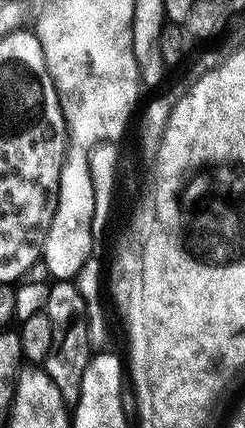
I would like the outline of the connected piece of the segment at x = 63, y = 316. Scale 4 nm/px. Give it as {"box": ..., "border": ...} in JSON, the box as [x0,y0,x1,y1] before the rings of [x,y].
{"box":[43,281,95,405],"border":[[[53,281],[48,284],[49,292],[45,295],[43,310],[51,317],[51,333],[53,348],[43,364],[45,371],[55,381],[55,389],[63,397],[66,405],[76,405],[83,389],[83,369],[87,369],[95,348],[89,344],[87,337],[87,305],[83,301],[83,293],[79,293],[76,282]]]}

